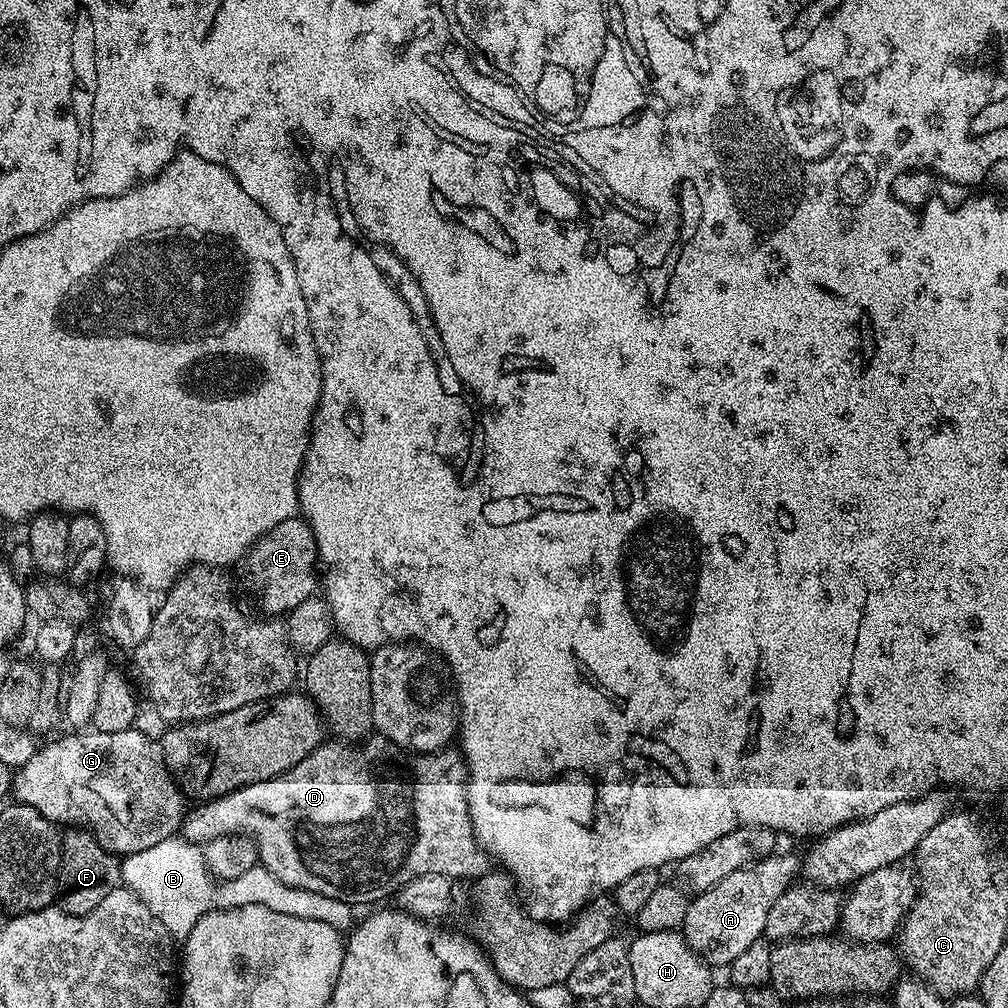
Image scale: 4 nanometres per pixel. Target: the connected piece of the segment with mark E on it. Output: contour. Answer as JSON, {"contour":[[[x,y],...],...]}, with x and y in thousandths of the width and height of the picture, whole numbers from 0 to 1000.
{"contour":[[[291,514],[272,522],[262,532],[257,532],[251,536],[250,543],[242,549],[240,561],[246,566],[246,571],[250,574],[250,583],[258,587],[259,608],[270,613],[278,613],[292,605],[300,597],[304,597],[309,591],[315,587],[315,553],[313,551],[313,535],[310,529],[310,523],[301,514]]]}

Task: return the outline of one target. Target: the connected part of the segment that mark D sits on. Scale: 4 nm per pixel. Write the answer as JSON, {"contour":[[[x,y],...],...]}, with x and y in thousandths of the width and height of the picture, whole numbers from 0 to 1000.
{"contour":[[[376,728],[366,729],[350,738],[345,736],[325,737],[318,737],[316,742],[311,744],[304,752],[300,752],[300,756],[296,756],[296,760],[292,760],[287,766],[282,766],[267,774],[252,776],[248,780],[240,780],[236,784],[225,786],[223,790],[215,790],[195,797],[193,799],[195,802],[191,806],[189,803],[183,811],[182,832],[186,833],[188,837],[201,839],[217,829],[245,829],[254,839],[257,856],[268,867],[272,867],[272,871],[276,871],[276,875],[284,875],[284,879],[292,879],[300,883],[312,883],[312,887],[323,887],[323,891],[335,891],[350,899],[376,898],[381,895],[376,895],[376,893],[381,893],[384,889],[385,892],[392,890],[397,881],[403,879],[403,875],[407,875],[411,871],[419,871],[419,867],[438,867],[453,875],[468,875],[486,864],[486,850],[472,834],[470,827],[470,819],[464,803],[464,759],[461,758],[459,749],[455,745],[438,744],[406,749],[402,743],[397,742],[394,738],[389,738],[382,730]]]}

